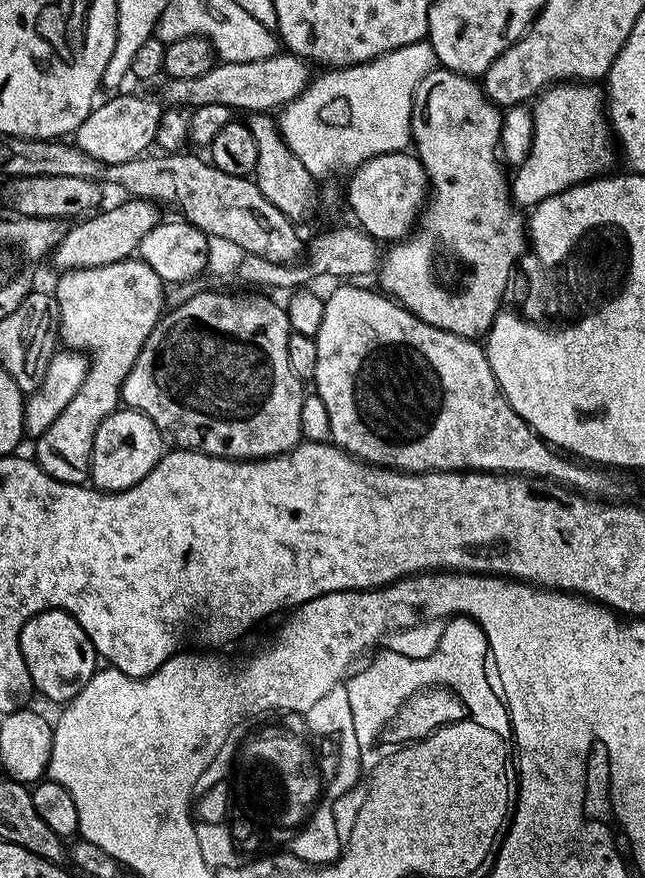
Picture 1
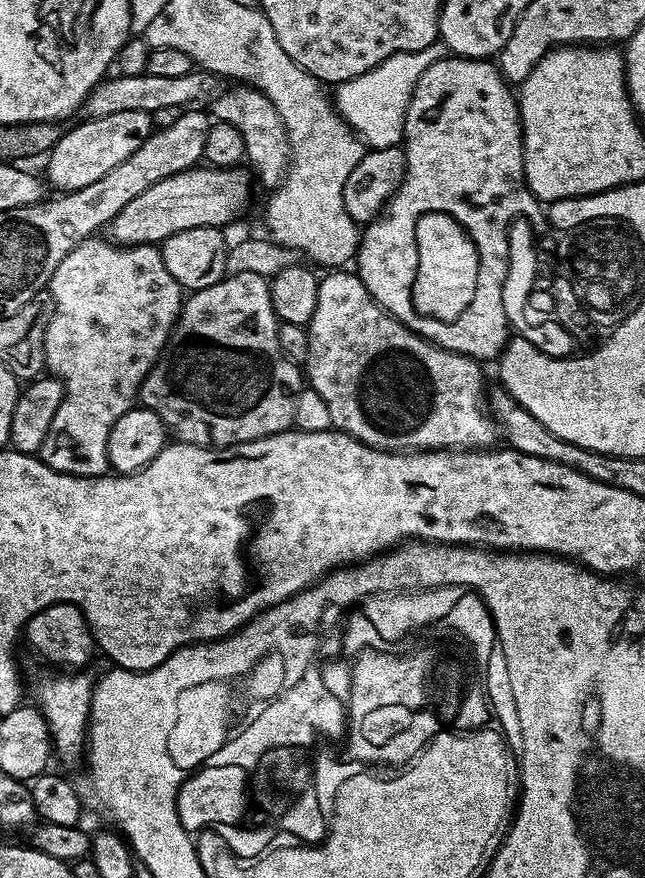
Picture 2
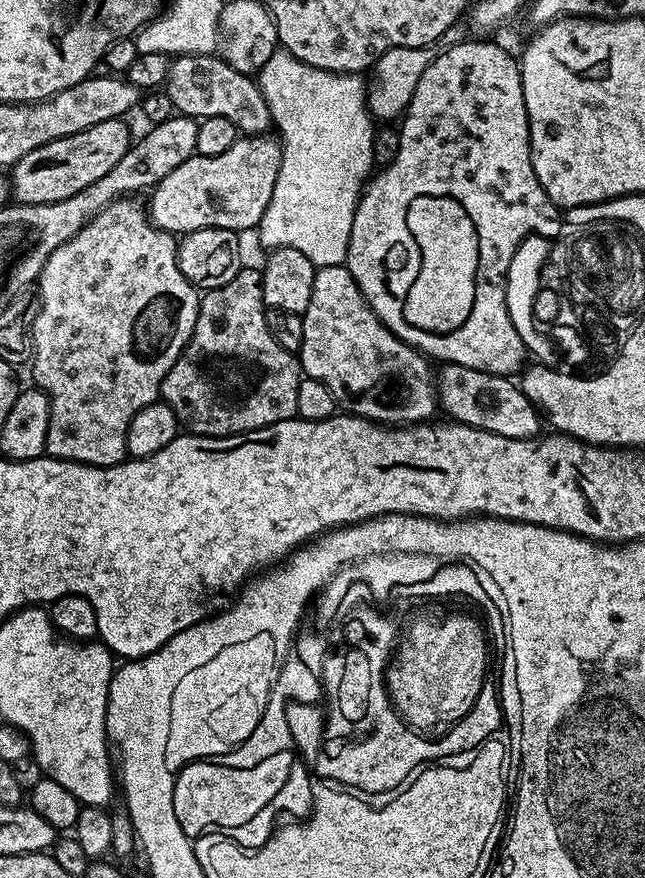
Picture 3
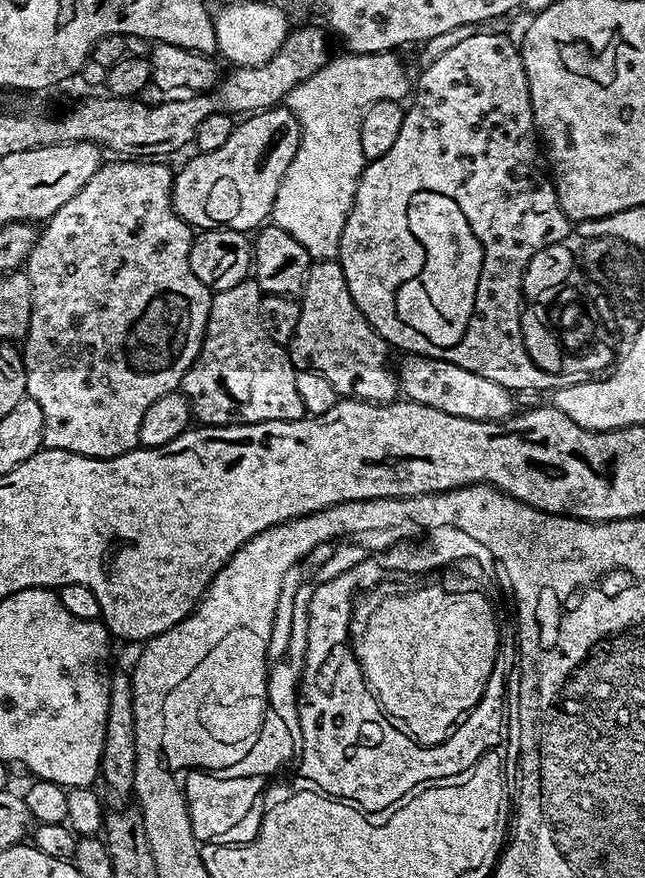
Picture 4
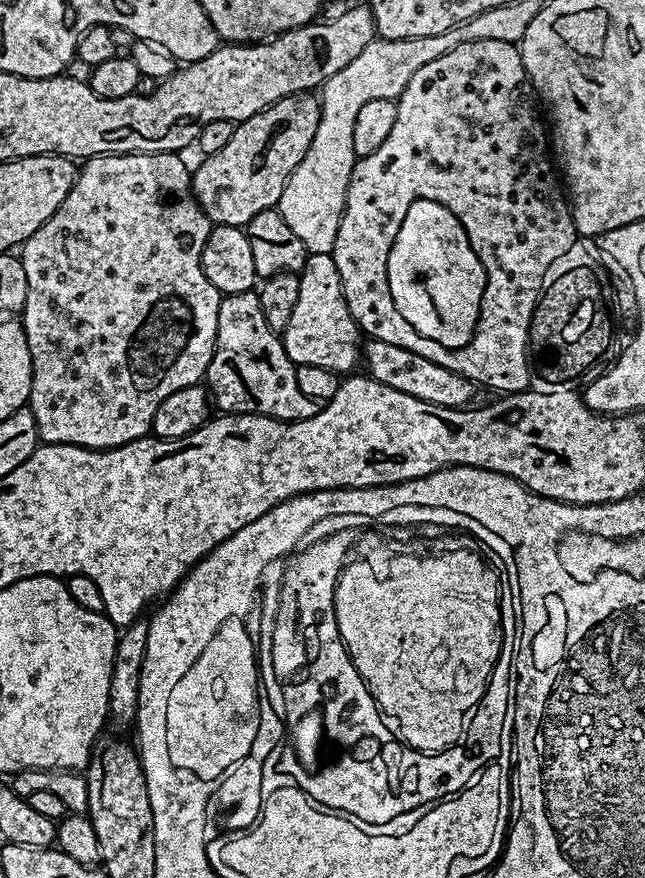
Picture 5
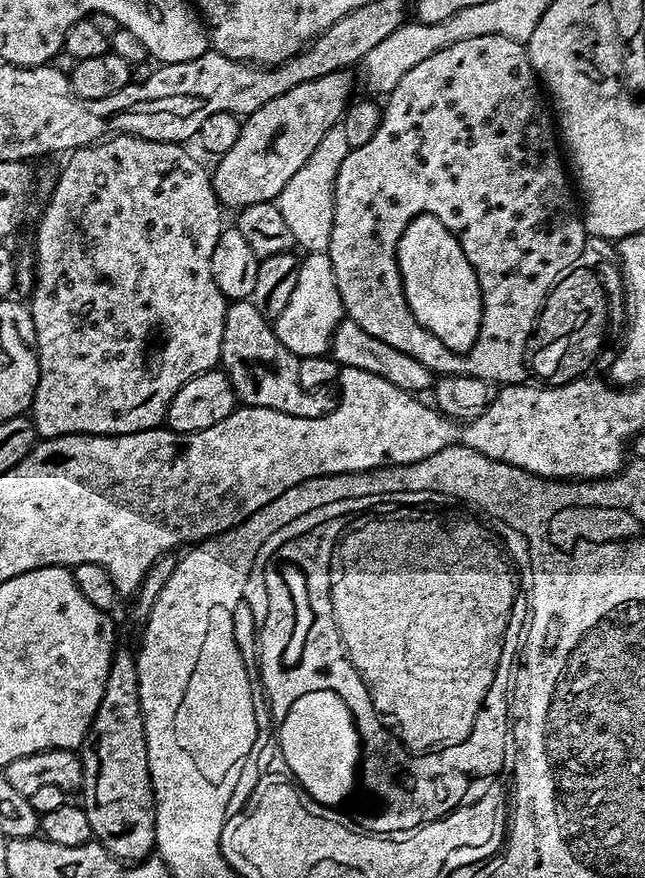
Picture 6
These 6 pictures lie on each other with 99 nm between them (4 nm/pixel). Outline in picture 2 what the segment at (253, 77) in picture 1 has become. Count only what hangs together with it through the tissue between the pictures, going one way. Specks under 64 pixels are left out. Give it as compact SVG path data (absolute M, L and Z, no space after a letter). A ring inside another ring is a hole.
M193 70L181 74L179 78L169 78L167 74L150 74L149 72L134 77L122 75L113 80L105 79L97 84L93 92L88 95L88 99L84 101L82 108L91 118L118 114L121 110L142 110L151 114L156 110L165 109L166 106L176 106L179 110L184 110L189 106L199 105L201 103L199 100L207 101L217 91L216 84L218 84L217 77L203 70Z

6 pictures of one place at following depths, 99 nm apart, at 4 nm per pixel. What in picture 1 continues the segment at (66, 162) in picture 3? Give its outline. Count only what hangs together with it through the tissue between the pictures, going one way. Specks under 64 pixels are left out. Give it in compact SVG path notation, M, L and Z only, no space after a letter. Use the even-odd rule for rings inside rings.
M116 96L105 104L97 103L86 122L78 126L74 134L75 147L103 164L121 164L137 159L155 145L161 111L161 101L156 98L151 100L148 96Z

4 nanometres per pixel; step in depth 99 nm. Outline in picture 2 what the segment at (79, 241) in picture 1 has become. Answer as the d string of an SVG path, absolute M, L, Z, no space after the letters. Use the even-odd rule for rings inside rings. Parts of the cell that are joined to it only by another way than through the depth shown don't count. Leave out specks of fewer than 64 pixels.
M197 166L185 172L174 174L150 190L142 190L134 202L122 206L122 210L107 225L106 232L115 243L121 246L129 244L159 245L166 238L182 230L195 228L219 228L236 220L248 208L252 200L254 180L243 167L214 168ZM109 232L109 233L108 233Z

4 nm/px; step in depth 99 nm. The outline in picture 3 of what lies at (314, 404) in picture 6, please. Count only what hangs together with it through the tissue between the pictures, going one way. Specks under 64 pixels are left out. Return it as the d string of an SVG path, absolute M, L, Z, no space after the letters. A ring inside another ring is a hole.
M241 267L240 272L226 286L207 289L200 298L200 313L194 322L188 344L178 362L170 366L170 374L160 387L160 400L174 410L177 421L184 424L193 436L233 436L239 432L253 432L274 422L291 420L298 406L298 382L302 369L297 357L282 350L270 334L264 317L266 305L259 267Z

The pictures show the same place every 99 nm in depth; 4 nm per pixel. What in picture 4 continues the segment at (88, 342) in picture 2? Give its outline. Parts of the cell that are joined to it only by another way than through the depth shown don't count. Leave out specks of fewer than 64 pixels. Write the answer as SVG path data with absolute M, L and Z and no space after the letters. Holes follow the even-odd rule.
M148 158L113 160L116 160L113 164L101 163L94 178L90 178L90 182L86 182L86 186L82 186L82 190L78 190L78 194L74 194L74 198L70 198L70 202L59 208L39 229L36 244L26 261L26 271L32 287L32 313L28 334L22 341L22 355L26 370L27 399L38 402L38 407L42 409L43 447L70 450L74 454L94 458L114 458L139 445L138 430L142 426L142 417L146 410L150 410L152 403L158 402L162 394L177 391L184 383L186 370L190 370L190 366L198 358L214 295L211 288L198 282L194 270L190 270L188 255L192 249L194 229L176 213L172 205L173 169L168 169L164 162L153 162Z

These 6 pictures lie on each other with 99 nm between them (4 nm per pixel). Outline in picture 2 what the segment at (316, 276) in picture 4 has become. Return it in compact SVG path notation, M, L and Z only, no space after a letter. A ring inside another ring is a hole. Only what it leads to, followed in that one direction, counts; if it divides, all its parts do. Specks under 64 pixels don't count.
M332 270L327 273L328 277L323 277L320 280L320 285L318 286L318 306L314 306L314 318L306 326L308 329L308 337L310 338L310 354L308 355L308 362L306 365L306 380L307 383L314 390L318 390L318 394L322 394L322 399L326 401L326 406L330 410L330 418L332 419L332 428L342 431L348 436L352 436L356 440L361 440L366 446L371 448L381 448L383 452L418 452L421 450L487 450L497 443L498 440L498 429L496 426L496 421L492 419L489 409L486 407L486 388L484 392L484 372L477 361L471 360L468 356L463 356L457 352L451 352L445 348L438 347L437 344L431 344L429 340L424 340L417 334L417 332L411 332L411 330L406 327L402 322L398 322L392 317L389 312L384 311L380 307L380 304L375 300L370 294L370 290L366 290L366 286L360 280L359 275L355 271L348 272L352 270Z

